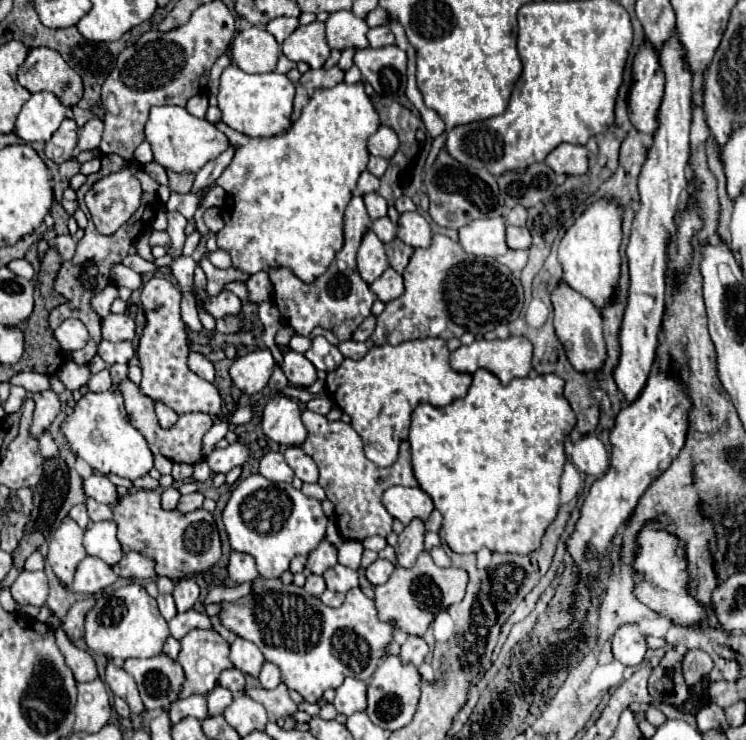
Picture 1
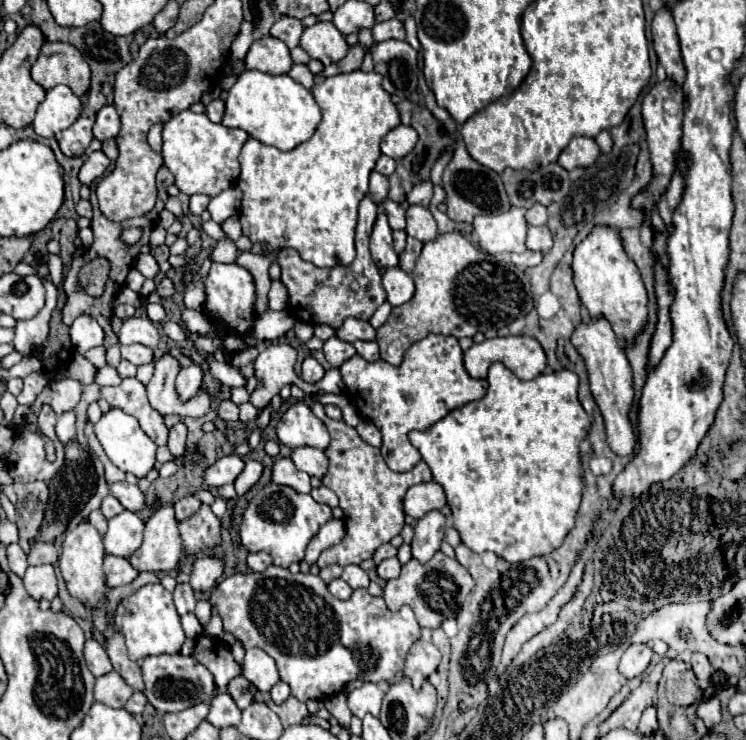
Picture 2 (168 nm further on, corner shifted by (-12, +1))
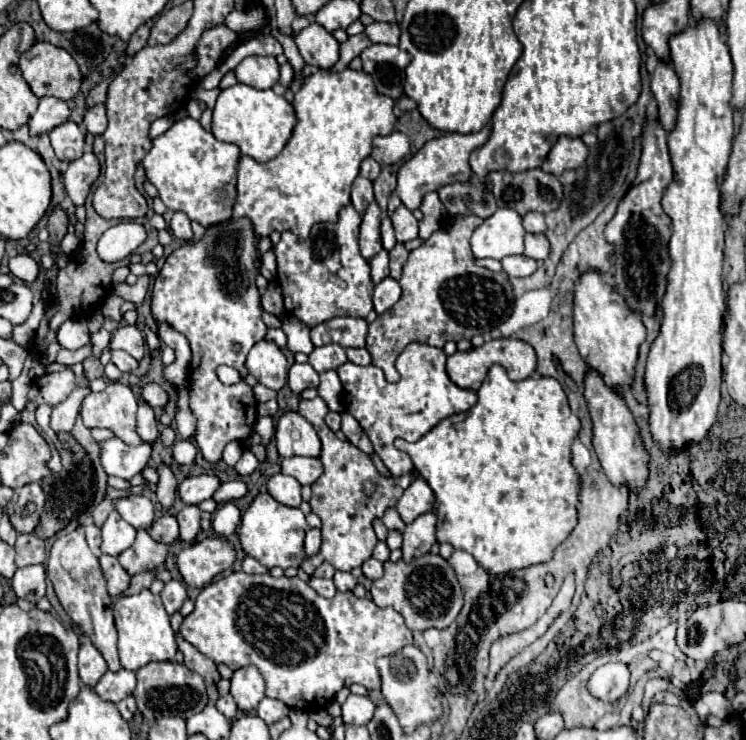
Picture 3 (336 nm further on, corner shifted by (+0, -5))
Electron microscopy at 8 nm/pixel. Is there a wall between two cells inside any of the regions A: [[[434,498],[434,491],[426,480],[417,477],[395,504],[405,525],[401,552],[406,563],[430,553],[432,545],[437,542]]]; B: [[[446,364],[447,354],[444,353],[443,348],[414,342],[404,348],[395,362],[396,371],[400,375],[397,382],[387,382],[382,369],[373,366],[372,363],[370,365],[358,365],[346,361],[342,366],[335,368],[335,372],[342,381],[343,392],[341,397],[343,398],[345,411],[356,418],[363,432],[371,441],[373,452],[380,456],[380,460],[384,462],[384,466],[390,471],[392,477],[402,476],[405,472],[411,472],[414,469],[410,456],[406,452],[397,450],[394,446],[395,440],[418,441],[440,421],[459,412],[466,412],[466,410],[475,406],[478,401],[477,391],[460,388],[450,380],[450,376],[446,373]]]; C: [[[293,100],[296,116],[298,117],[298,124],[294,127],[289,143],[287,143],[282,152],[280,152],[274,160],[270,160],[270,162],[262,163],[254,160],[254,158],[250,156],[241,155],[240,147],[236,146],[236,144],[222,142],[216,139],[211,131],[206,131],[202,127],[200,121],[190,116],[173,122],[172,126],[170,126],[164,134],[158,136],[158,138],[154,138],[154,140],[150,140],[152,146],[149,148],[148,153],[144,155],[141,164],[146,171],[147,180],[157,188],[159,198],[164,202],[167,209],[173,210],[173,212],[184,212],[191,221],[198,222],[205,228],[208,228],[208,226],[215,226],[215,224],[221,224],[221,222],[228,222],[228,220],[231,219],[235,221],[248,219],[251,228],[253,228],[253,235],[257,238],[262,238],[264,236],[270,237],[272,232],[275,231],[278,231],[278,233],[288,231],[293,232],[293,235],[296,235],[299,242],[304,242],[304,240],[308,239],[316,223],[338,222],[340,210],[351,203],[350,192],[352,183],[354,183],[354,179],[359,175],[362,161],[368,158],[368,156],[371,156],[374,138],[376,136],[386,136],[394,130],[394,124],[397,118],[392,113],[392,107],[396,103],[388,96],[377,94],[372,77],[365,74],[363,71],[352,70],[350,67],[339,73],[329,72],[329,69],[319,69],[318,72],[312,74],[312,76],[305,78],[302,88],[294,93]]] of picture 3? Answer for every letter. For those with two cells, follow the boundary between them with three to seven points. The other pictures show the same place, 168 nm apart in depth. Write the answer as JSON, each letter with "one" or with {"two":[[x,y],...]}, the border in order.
{"A":{"two":[[432,511],[418,515],[405,525]]},"B":"one","C":{"two":[[240,154],[236,164],[236,192],[232,205],[232,218]]}}

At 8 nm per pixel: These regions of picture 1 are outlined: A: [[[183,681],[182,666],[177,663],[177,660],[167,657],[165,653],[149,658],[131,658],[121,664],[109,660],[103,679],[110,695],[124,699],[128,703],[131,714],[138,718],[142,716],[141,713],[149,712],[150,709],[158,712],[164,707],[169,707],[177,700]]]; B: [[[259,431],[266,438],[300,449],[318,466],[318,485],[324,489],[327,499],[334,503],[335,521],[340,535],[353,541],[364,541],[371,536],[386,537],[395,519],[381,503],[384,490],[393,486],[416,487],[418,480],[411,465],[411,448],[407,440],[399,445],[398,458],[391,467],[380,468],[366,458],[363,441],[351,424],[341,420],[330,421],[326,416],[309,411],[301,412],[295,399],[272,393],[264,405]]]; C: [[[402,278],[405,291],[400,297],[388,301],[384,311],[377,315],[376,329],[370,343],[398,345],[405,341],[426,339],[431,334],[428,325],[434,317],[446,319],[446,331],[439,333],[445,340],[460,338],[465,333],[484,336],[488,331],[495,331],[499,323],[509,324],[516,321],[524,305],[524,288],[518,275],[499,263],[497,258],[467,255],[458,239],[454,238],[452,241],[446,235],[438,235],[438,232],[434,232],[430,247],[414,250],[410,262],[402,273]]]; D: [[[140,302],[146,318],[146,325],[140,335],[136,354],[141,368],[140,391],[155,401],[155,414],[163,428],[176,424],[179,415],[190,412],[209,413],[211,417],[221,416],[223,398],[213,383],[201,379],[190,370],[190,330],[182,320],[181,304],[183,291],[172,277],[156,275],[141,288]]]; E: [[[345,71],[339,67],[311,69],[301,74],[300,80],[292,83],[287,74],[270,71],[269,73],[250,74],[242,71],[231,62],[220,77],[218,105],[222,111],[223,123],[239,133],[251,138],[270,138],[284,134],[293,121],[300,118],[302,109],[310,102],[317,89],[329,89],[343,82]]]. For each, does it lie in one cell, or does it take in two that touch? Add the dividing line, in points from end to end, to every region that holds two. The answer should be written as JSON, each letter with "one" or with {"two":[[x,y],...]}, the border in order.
{"A":{"two":[[121,663],[122,668],[135,683],[140,700],[146,711]]},"B":{"two":[[301,412],[301,423],[306,432],[301,445]]},"C":"one","D":{"two":[[155,402],[163,401],[178,416]]},"E":{"two":[[295,83],[290,116],[292,121]]}}

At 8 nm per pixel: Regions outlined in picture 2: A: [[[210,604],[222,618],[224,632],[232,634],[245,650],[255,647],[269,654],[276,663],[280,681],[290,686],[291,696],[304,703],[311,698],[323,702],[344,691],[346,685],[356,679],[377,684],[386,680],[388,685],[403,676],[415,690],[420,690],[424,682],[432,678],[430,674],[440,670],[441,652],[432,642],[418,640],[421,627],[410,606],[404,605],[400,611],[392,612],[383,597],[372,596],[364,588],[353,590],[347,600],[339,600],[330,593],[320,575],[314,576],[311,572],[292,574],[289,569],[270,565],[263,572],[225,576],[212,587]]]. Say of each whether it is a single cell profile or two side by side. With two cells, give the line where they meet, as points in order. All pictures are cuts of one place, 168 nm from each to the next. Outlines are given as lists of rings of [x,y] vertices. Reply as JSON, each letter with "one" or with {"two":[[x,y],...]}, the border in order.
{"A":{"two":[[417,639],[407,650],[403,668],[400,671],[401,675]]}}

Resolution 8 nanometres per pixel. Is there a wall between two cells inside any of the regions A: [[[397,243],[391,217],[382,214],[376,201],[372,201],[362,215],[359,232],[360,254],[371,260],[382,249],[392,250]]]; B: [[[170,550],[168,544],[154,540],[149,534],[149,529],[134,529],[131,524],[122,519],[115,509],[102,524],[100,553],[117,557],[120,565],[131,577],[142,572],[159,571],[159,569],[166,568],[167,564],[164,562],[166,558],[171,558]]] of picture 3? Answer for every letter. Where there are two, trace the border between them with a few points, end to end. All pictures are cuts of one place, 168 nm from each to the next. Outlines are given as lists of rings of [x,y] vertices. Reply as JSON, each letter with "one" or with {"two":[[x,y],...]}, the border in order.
{"A":{"two":[[382,214],[380,217],[380,239],[383,248]]},"B":{"two":[[137,529],[133,542],[117,557]]}}

